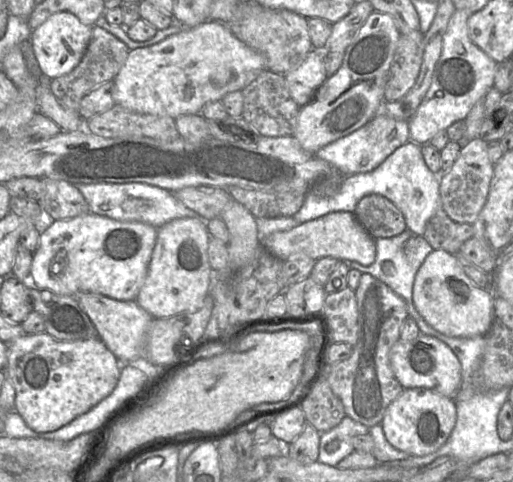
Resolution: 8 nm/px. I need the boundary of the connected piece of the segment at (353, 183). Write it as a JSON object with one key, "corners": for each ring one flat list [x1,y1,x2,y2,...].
{"corners":[[408,141,393,151,372,171,346,176,341,189,334,196,320,197,306,194,301,208,293,217,298,224,301,224,331,212,354,213,362,197,368,194,378,194,389,199,400,210,406,223,406,230,410,230,414,235,422,236,427,221,442,211,439,176,427,168,421,153,421,145]]}

